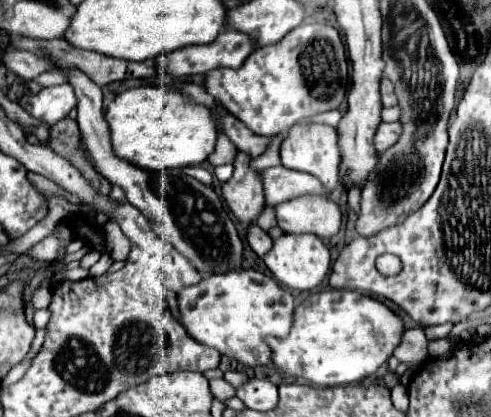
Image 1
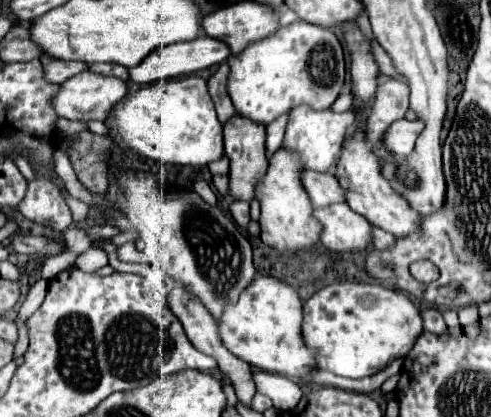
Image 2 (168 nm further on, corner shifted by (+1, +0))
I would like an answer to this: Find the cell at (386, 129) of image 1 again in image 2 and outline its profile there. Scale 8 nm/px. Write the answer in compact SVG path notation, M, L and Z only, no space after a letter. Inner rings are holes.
M408 119L394 121L392 127L386 131L384 149L398 157L408 157L414 151L416 139L422 133L422 129L424 129L422 121L408 121Z

